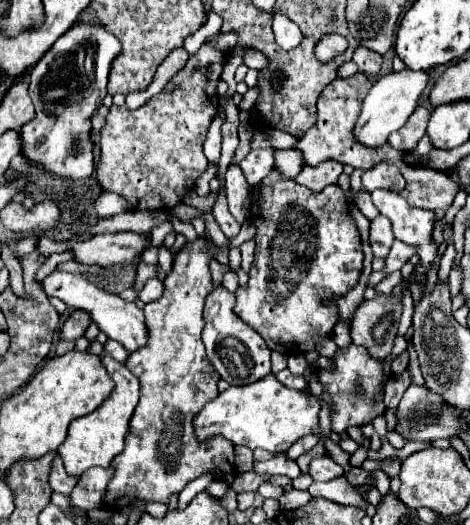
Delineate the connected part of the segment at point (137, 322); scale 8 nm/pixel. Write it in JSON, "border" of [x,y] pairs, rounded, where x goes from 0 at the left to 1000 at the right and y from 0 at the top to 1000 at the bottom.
{"border":[[[119,514],[102,530],[89,533],[89,545],[94,545],[94,556],[102,564],[119,564],[119,568],[136,571],[145,583],[187,594],[196,602],[196,610],[213,621],[213,629],[230,644],[255,651],[272,670],[285,670],[285,667],[315,655],[315,625],[311,625],[306,594],[285,575],[264,575],[251,560],[234,560],[234,556],[209,549],[187,530],[179,530],[174,522],[149,522],[149,518],[123,518]]]}

